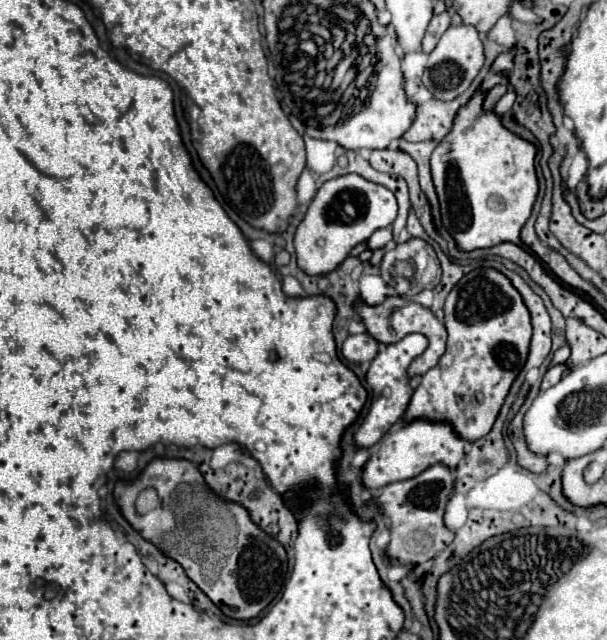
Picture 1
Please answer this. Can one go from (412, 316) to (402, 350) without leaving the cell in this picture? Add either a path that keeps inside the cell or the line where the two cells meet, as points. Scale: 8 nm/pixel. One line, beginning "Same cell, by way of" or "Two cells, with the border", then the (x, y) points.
Two cells, with the border (380, 346), (398, 342), (398, 340), (402, 340), (404, 336), (411, 333), (426, 336), (428, 339), (426, 350), (407, 369), (408, 378), (413, 381)

